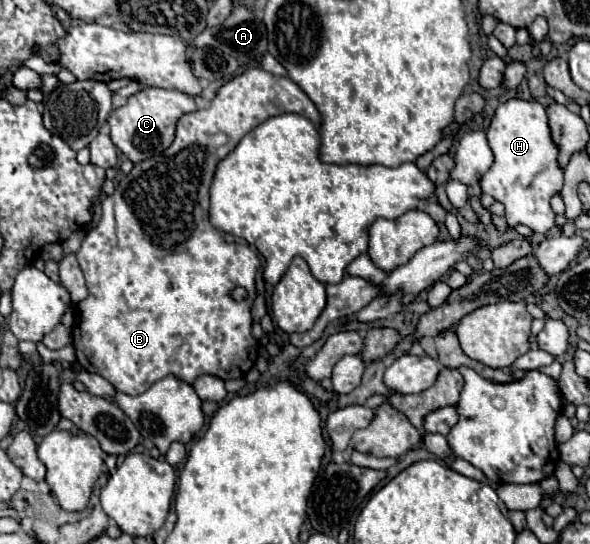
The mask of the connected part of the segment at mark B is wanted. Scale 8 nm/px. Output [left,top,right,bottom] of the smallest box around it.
[73,67,321,395]

